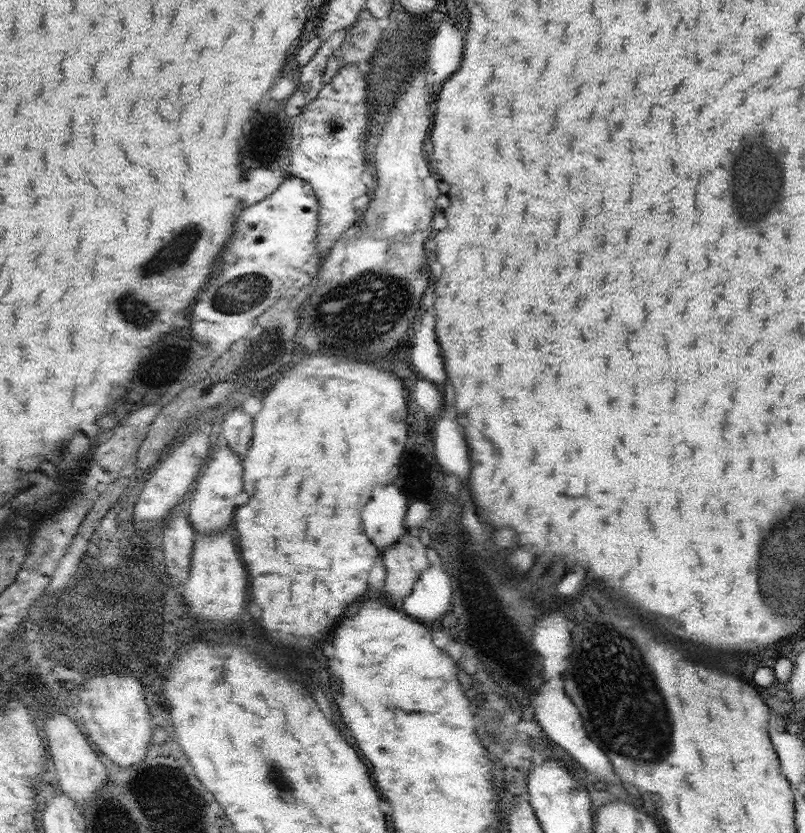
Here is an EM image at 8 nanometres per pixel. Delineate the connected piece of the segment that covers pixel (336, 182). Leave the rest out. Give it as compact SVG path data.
M347 64L339 68L339 72L331 78L329 84L323 84L321 92L317 94L315 100L311 100L303 112L291 122L293 132L291 132L291 142L289 142L289 152L291 152L291 174L293 178L301 178L307 184L311 184L317 202L319 202L319 228L317 228L317 250L321 262L327 258L329 250L337 242L337 238L357 222L355 218L361 218L361 210L353 206L353 200L361 194L365 194L365 184L361 182L361 172L363 172L363 132L367 128L367 104L365 104L365 80L363 74Z

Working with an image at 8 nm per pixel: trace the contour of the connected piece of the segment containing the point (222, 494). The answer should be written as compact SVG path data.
M221 442L219 446L213 448L211 458L207 460L207 466L201 470L201 474L195 480L193 486L193 494L191 494L191 502L187 506L187 518L195 530L195 534L219 534L225 532L227 528L231 528L231 518L235 516L235 496L241 492L241 458L225 444Z

